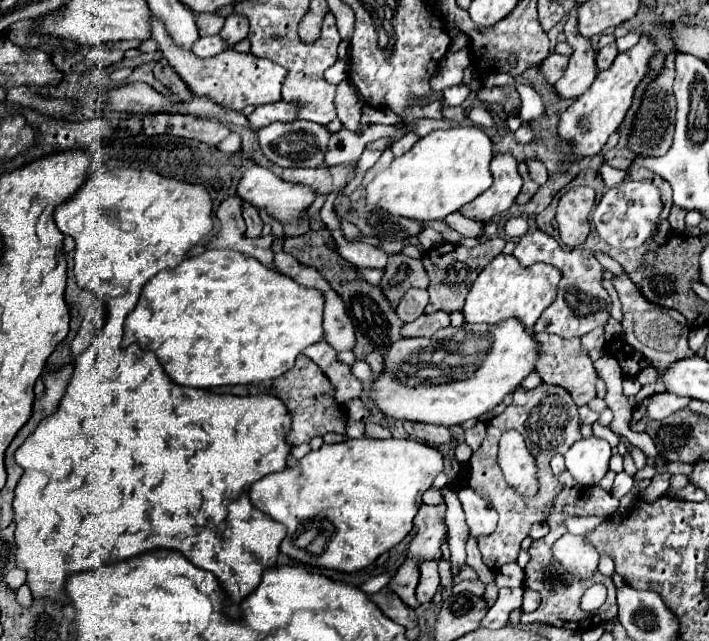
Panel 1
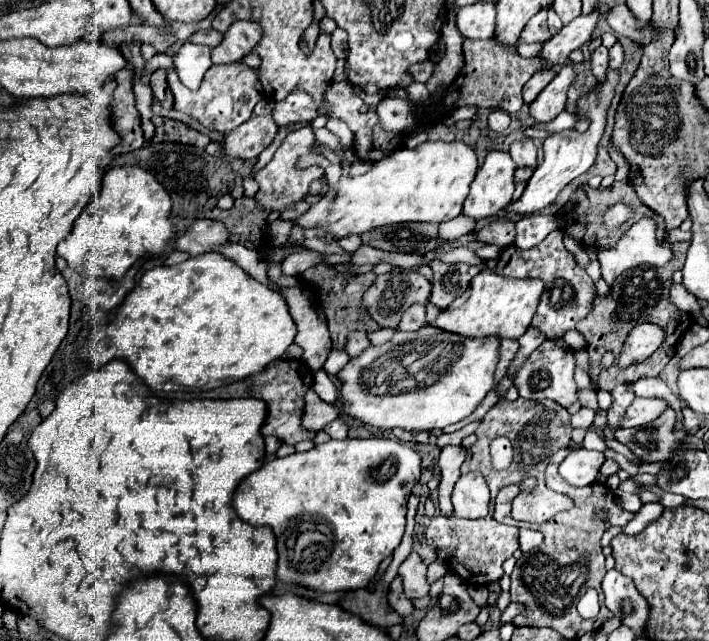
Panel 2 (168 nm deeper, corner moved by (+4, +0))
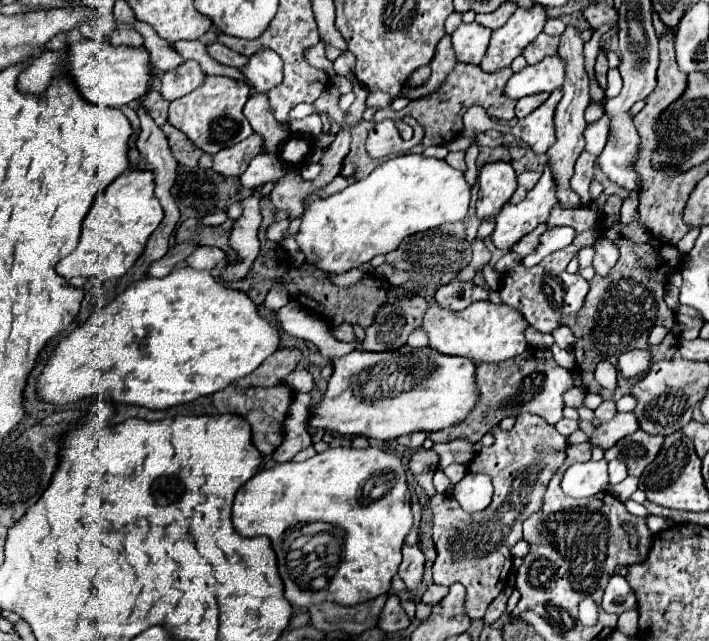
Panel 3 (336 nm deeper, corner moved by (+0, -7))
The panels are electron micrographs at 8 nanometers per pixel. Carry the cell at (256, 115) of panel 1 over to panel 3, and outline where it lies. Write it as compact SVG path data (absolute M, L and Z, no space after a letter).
M253 132L249 138L241 140L239 144L217 152L213 168L223 176L239 176L247 170L249 162L261 154L261 148L263 148L263 138L261 134Z

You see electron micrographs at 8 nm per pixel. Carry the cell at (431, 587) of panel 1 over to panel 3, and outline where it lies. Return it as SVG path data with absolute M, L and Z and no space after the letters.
M403 546L403 562L399 566L399 576L405 582L407 590L415 590L423 580L425 556L417 546Z

